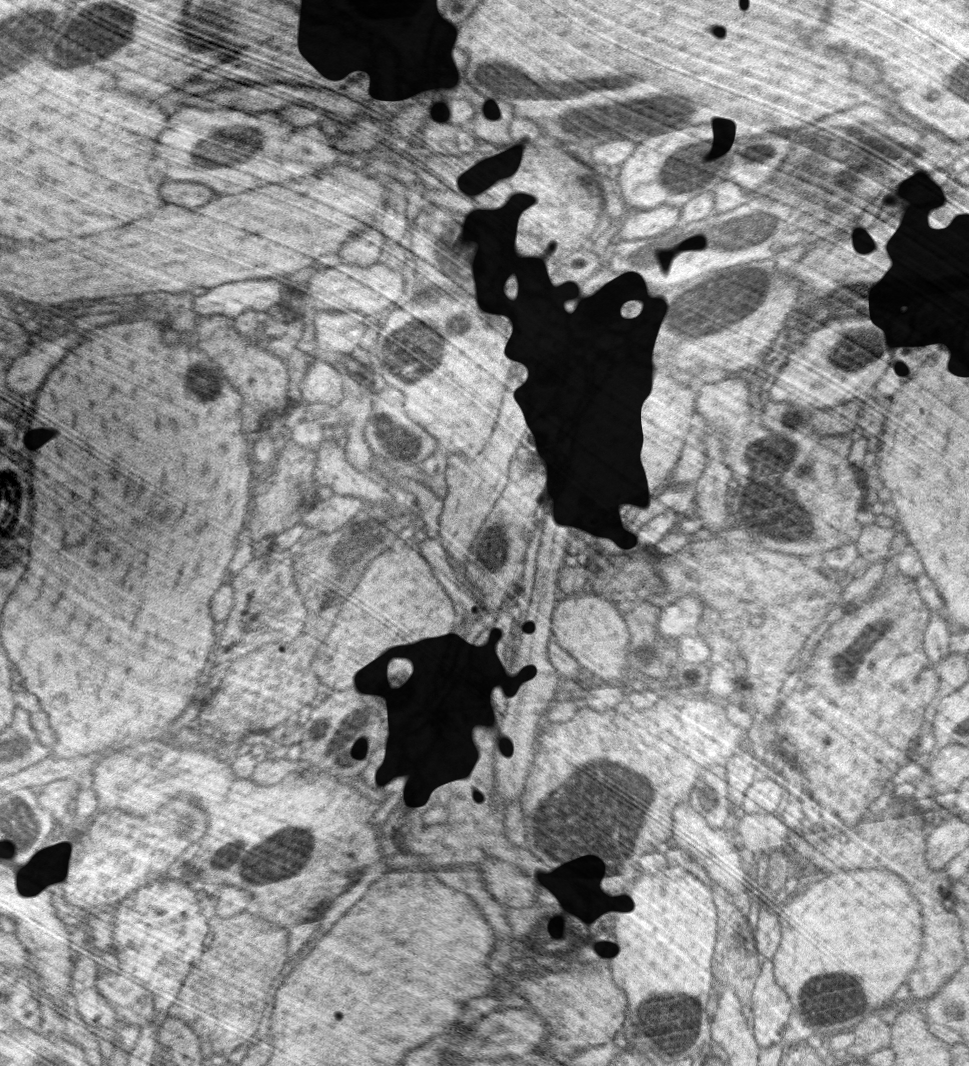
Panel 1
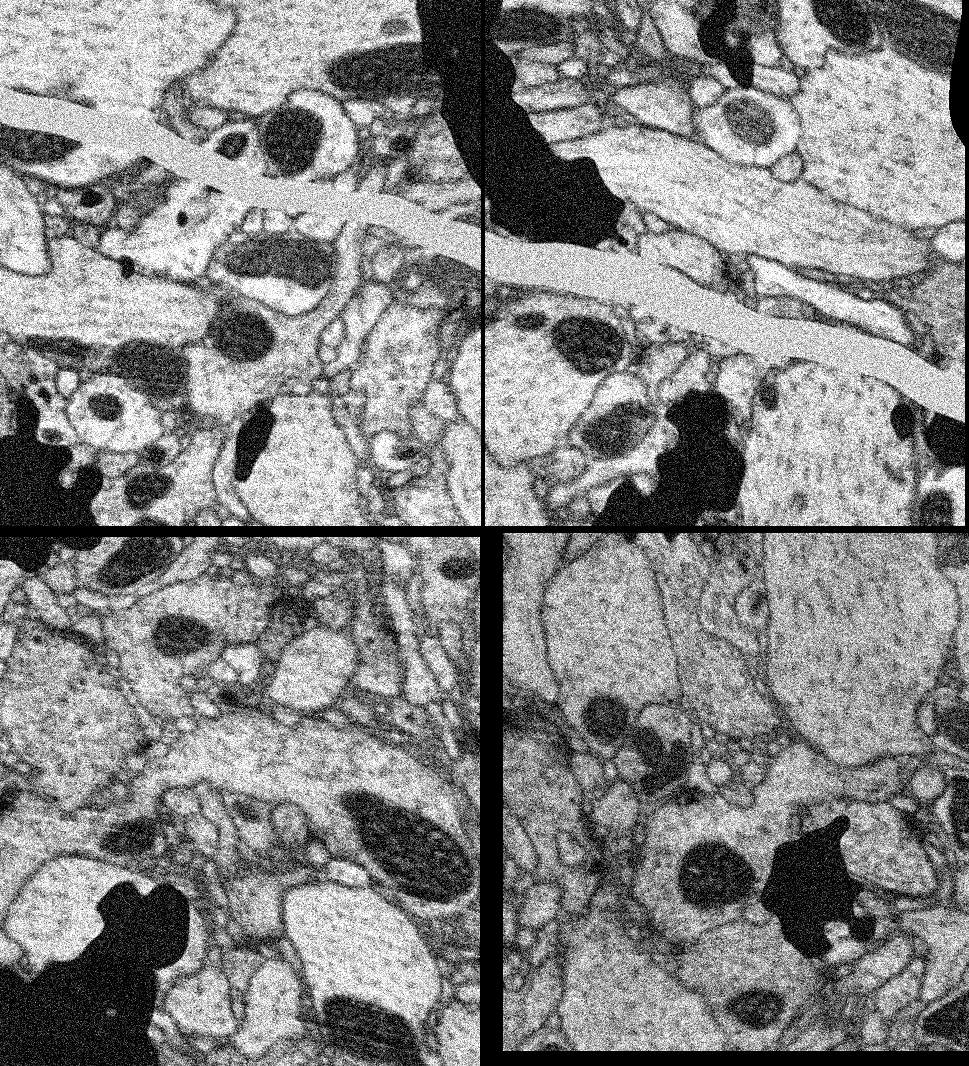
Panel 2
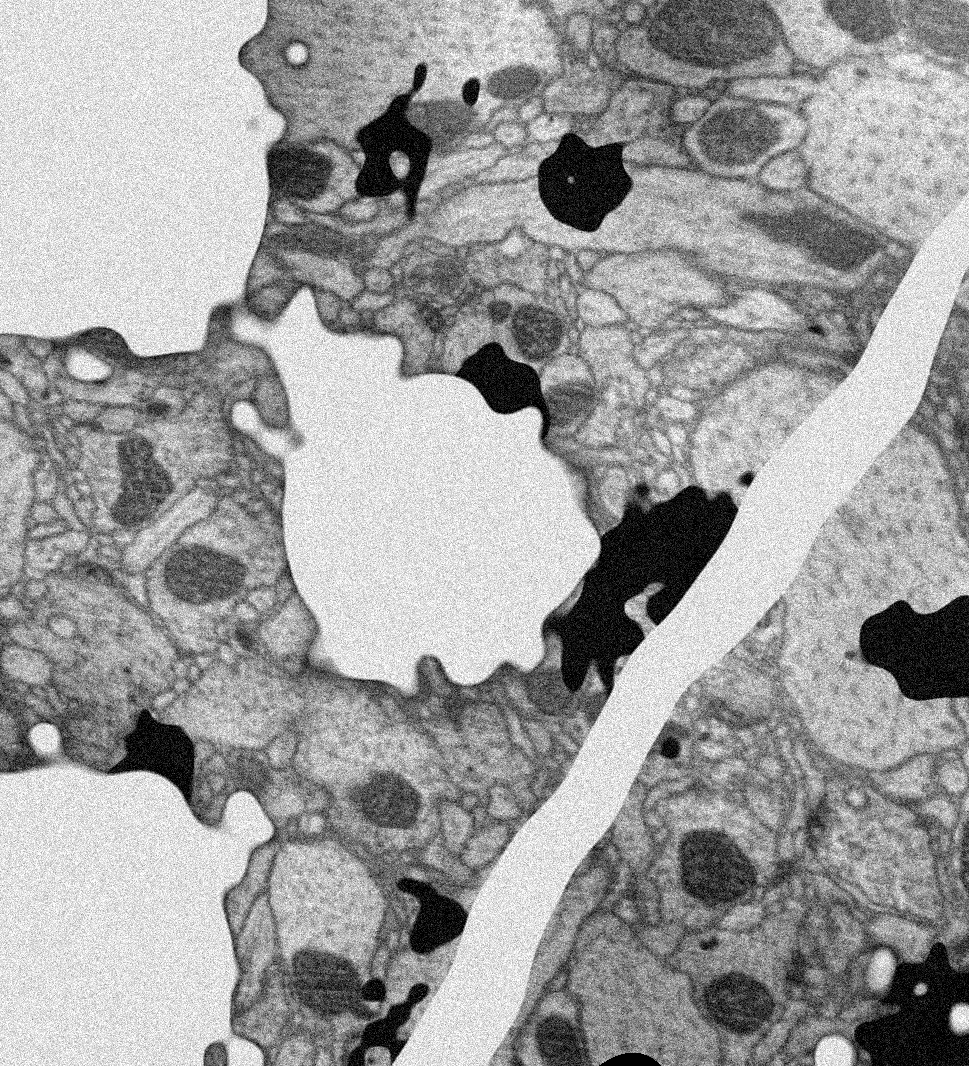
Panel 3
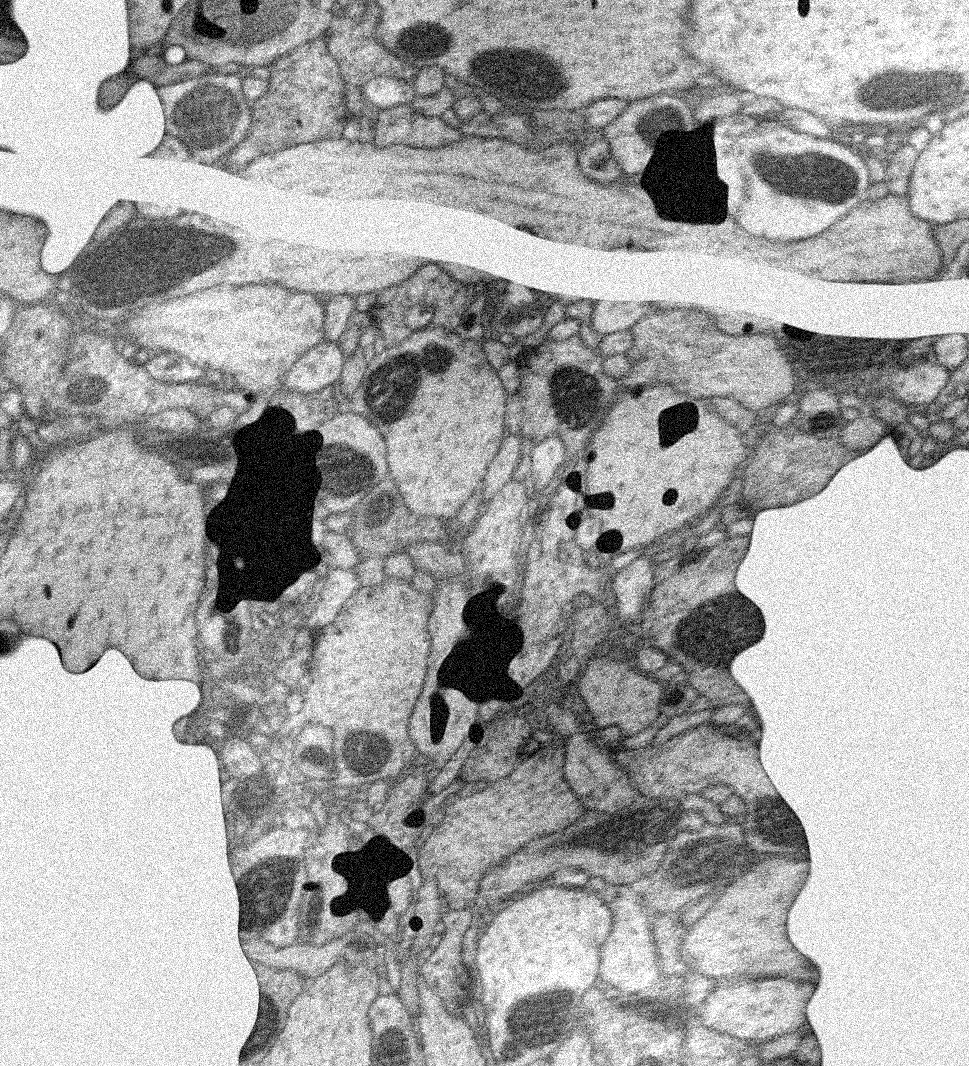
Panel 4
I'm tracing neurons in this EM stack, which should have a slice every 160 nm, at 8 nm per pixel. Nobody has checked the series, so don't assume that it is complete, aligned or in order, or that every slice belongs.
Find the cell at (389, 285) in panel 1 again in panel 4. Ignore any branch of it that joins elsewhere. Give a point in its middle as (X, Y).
(258, 333)

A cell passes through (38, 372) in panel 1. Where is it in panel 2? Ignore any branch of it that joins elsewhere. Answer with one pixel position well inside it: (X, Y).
(772, 277)

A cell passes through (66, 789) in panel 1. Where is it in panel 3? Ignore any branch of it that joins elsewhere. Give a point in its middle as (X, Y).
(953, 778)

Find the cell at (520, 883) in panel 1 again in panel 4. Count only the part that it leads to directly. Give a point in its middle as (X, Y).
(396, 889)

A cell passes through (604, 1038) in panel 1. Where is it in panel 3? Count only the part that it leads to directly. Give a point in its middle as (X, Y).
(418, 977)

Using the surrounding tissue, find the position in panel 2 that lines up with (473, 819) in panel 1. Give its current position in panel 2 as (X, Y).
(536, 844)

